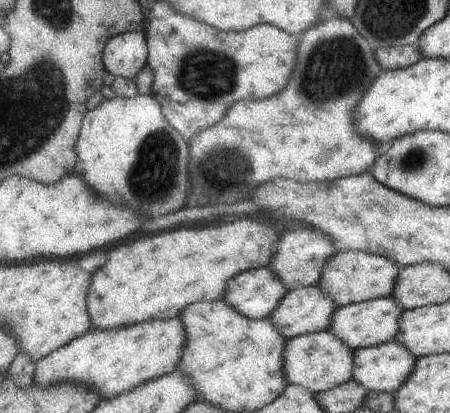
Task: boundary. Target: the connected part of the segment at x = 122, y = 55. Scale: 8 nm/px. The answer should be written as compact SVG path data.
M126 32L115 36L107 45L105 65L114 77L136 80L148 65L150 49L144 32Z

